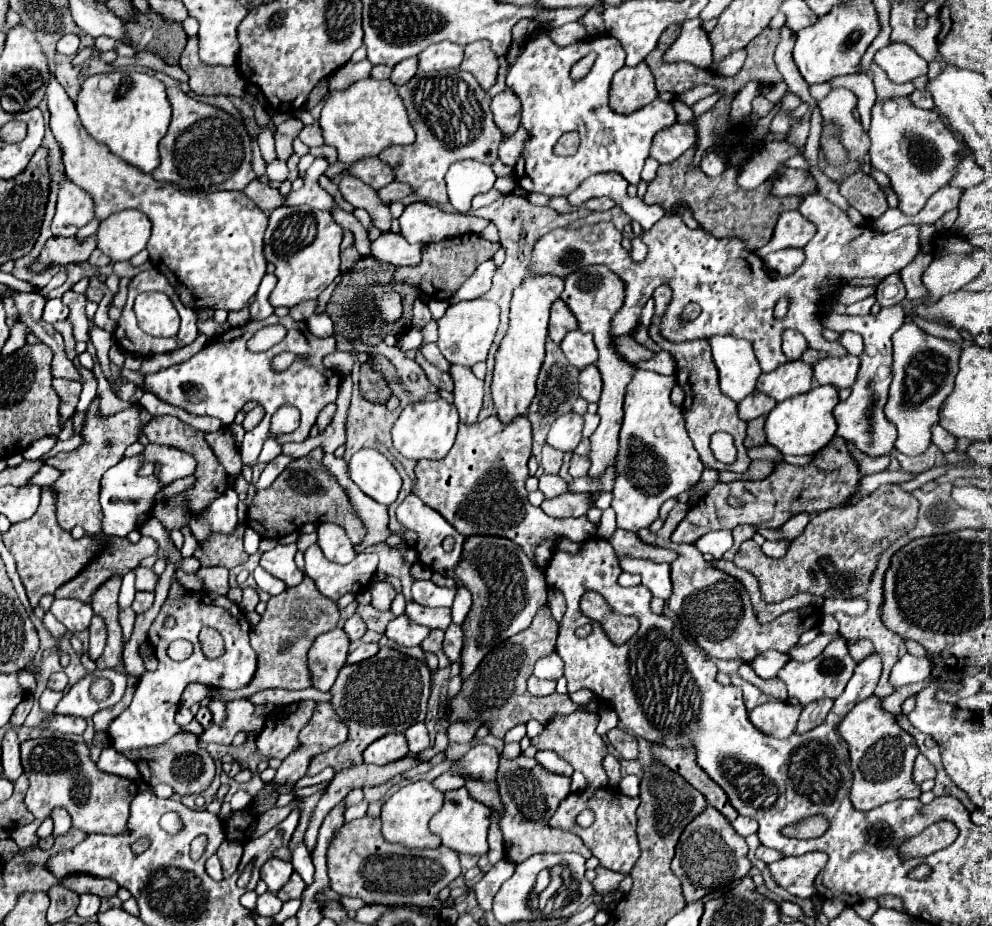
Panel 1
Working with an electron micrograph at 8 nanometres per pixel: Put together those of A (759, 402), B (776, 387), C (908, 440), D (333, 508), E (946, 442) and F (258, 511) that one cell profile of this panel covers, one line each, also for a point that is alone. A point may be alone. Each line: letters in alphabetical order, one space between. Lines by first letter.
A
B
C
D F
E

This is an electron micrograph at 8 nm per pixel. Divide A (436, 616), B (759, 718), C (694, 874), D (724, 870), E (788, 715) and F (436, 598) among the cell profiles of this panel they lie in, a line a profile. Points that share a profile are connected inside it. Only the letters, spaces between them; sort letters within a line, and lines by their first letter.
A
B E
C D
F

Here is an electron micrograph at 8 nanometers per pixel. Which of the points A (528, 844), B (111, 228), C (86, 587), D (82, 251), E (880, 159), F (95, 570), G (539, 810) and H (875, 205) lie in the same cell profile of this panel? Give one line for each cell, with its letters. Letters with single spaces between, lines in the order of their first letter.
A G
B
C F
D
E
H

